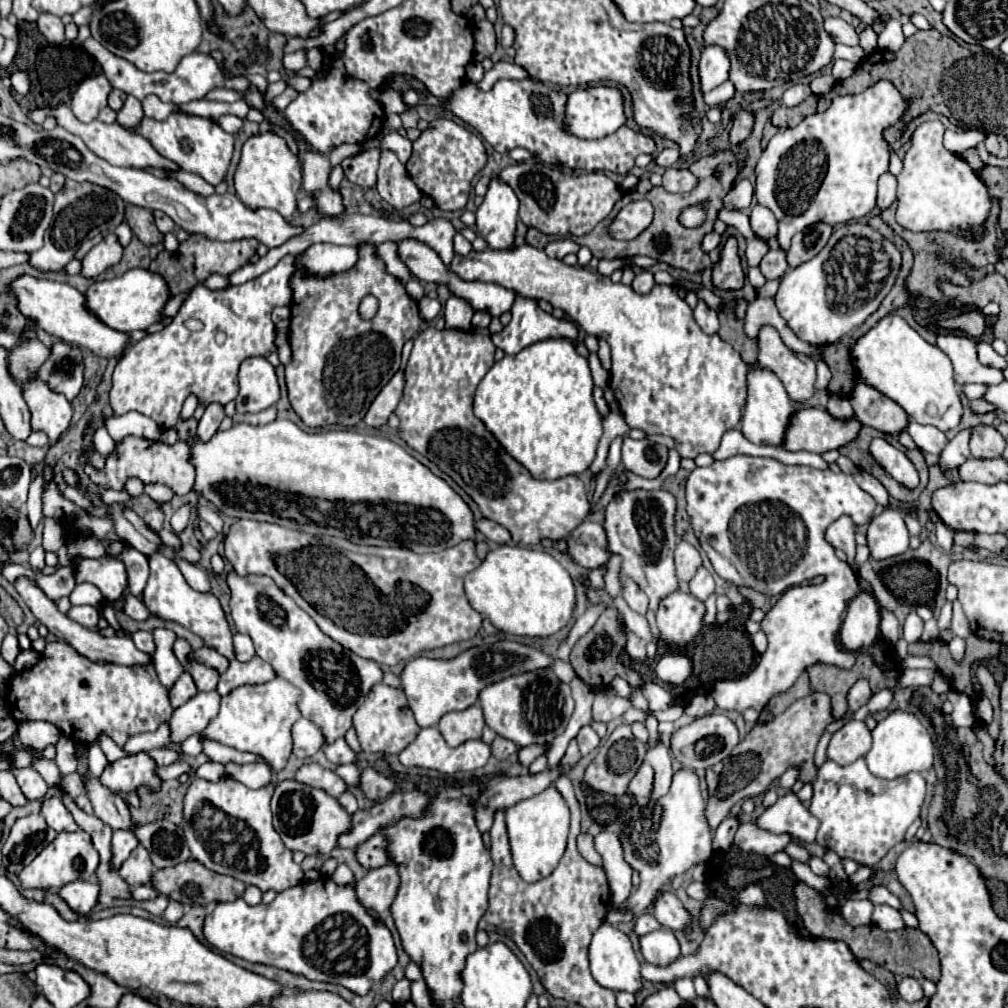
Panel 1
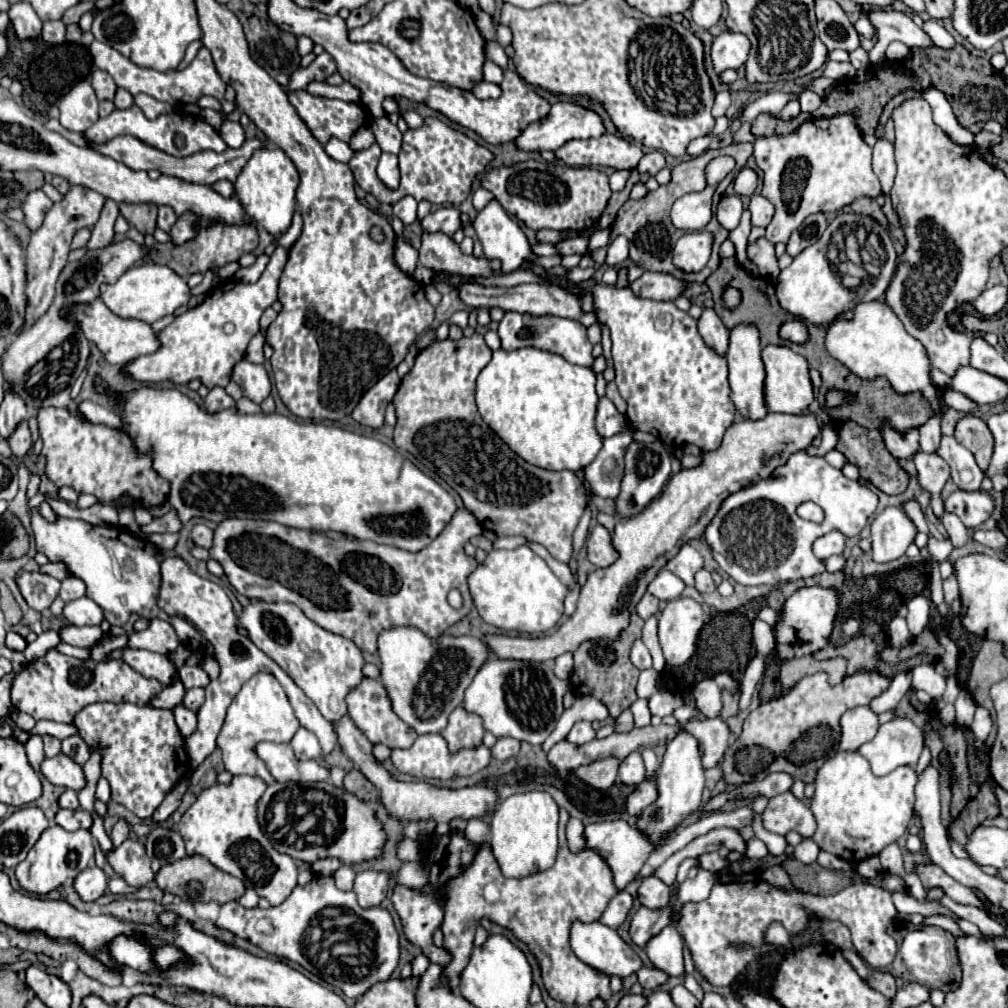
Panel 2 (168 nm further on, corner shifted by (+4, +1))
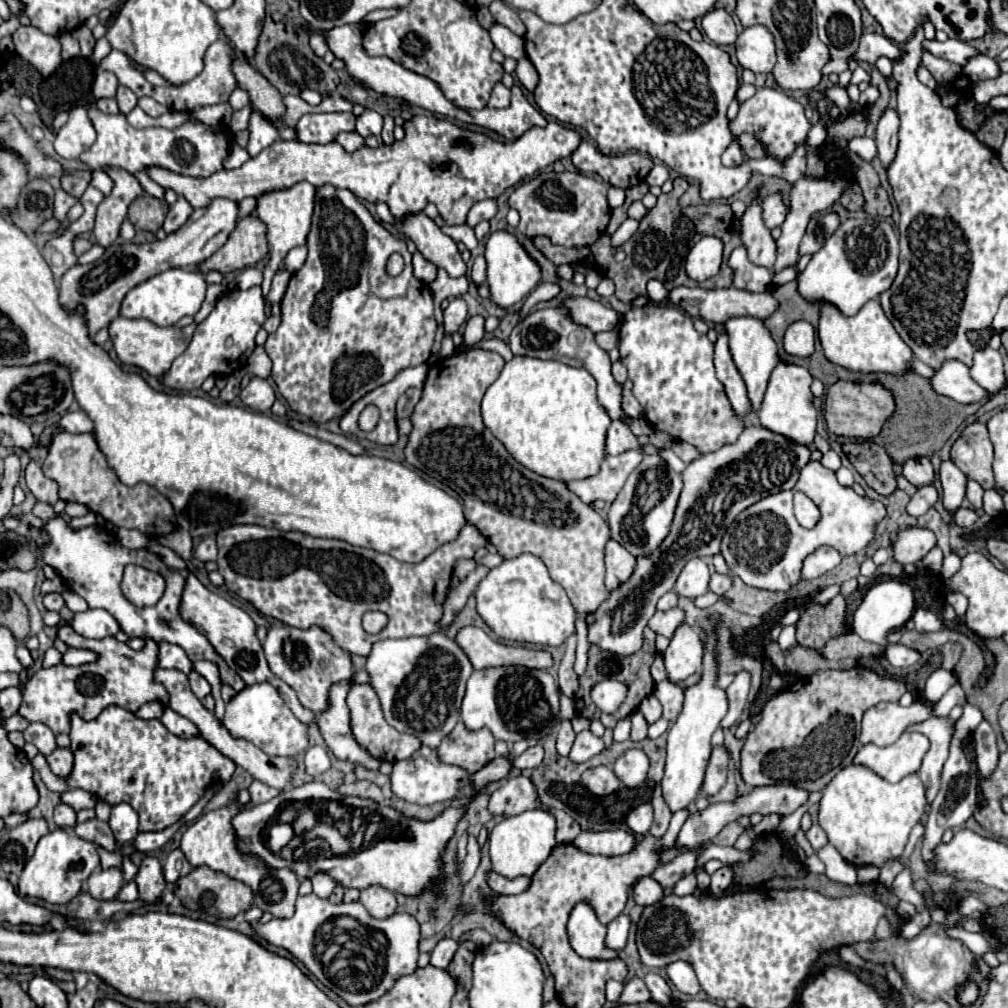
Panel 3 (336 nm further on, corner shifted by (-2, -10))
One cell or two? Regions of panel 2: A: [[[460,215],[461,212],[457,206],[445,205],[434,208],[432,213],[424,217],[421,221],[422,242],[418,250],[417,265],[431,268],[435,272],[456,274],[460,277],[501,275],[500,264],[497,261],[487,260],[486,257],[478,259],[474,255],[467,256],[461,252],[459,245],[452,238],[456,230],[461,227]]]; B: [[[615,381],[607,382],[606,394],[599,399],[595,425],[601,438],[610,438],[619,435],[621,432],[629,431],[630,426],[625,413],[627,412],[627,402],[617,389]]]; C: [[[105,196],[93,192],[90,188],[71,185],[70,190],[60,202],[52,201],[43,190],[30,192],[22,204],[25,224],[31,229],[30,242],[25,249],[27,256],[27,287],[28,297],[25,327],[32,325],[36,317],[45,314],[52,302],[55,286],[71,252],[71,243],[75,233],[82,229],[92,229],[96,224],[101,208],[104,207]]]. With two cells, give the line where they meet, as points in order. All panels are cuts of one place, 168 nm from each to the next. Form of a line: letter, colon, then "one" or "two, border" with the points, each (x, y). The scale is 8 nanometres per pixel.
A: two, border (422, 231), (443, 231), (451, 237)
B: two, border (605, 394), (613, 405), (624, 415)
C: two, border (54, 203), (45, 214), (42, 222), (32, 231)

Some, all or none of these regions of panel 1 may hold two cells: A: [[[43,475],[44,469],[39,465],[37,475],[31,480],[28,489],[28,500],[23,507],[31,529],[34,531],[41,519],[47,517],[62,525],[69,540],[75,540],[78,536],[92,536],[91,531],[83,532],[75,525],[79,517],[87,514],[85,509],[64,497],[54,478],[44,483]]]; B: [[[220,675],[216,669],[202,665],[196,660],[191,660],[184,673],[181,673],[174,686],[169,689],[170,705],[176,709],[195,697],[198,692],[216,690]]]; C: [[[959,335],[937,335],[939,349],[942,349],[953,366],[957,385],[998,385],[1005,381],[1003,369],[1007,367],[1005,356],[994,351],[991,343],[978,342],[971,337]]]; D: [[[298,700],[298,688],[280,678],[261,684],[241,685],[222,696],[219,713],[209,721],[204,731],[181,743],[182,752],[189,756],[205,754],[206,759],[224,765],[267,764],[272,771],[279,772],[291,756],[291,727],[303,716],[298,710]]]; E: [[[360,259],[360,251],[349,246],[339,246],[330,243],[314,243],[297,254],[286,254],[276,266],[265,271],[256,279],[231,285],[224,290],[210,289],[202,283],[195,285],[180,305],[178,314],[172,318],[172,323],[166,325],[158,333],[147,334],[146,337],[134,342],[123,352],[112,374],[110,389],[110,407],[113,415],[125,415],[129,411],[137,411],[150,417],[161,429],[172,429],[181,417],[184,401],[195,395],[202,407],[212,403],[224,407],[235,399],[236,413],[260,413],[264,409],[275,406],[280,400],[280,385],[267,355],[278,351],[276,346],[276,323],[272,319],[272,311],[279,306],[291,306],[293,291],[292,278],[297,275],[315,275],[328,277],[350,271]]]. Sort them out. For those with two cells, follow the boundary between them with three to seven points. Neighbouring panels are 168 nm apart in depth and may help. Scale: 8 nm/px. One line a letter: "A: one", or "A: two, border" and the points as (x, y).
A: two, border (44, 483), (40, 495), (44, 517)
B: two, border (186, 669), (192, 676), (193, 682), (199, 691)
C: two, border (977, 341), (977, 358), (983, 364), (994, 366), (1001, 370)
D: two, border (203, 753), (202, 743), (206, 739), (212, 739), (237, 750), (259, 753), (267, 763)
E: two, border (265, 356), (248, 356), (240, 363), (236, 370), (237, 391), (235, 398)

